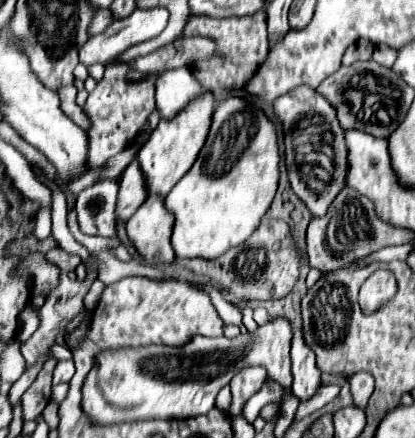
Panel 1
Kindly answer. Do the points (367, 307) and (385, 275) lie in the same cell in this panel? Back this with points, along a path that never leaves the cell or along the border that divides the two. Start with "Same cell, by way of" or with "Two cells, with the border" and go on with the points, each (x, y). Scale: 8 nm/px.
Same cell, by way of (381, 296)

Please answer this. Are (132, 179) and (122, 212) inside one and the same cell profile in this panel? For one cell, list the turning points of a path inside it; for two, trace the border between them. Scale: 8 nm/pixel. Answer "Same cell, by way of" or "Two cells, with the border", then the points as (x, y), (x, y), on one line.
Same cell, by way of (120, 210)

